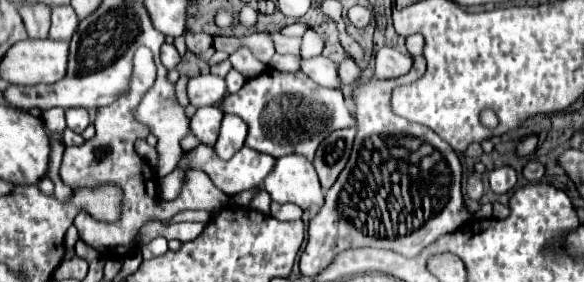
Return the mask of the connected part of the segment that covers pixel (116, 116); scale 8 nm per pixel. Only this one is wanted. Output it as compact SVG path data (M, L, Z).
M140 47L134 53L134 67L132 67L132 77L130 77L130 87L128 93L120 95L112 105L98 109L96 113L96 137L86 141L82 147L66 147L64 159L60 165L60 179L64 185L72 189L82 189L82 187L96 187L96 185L118 185L122 189L122 209L120 209L120 219L114 223L104 223L96 221L90 217L86 211L80 211L78 217L74 219L74 225L80 233L80 239L96 249L102 257L112 257L112 255L126 255L128 251L134 249L136 245L136 233L138 229L148 221L148 219L172 219L176 213L184 209L214 209L218 205L226 205L230 199L222 195L210 183L210 177L202 171L188 171L180 189L180 195L174 201L160 201L160 195L156 191L156 179L152 167L134 151L134 141L138 137L146 137L148 131L142 123L138 123L132 117L132 109L140 103L140 97L144 91L152 87L156 79L156 65L152 59L152 53L148 47Z

